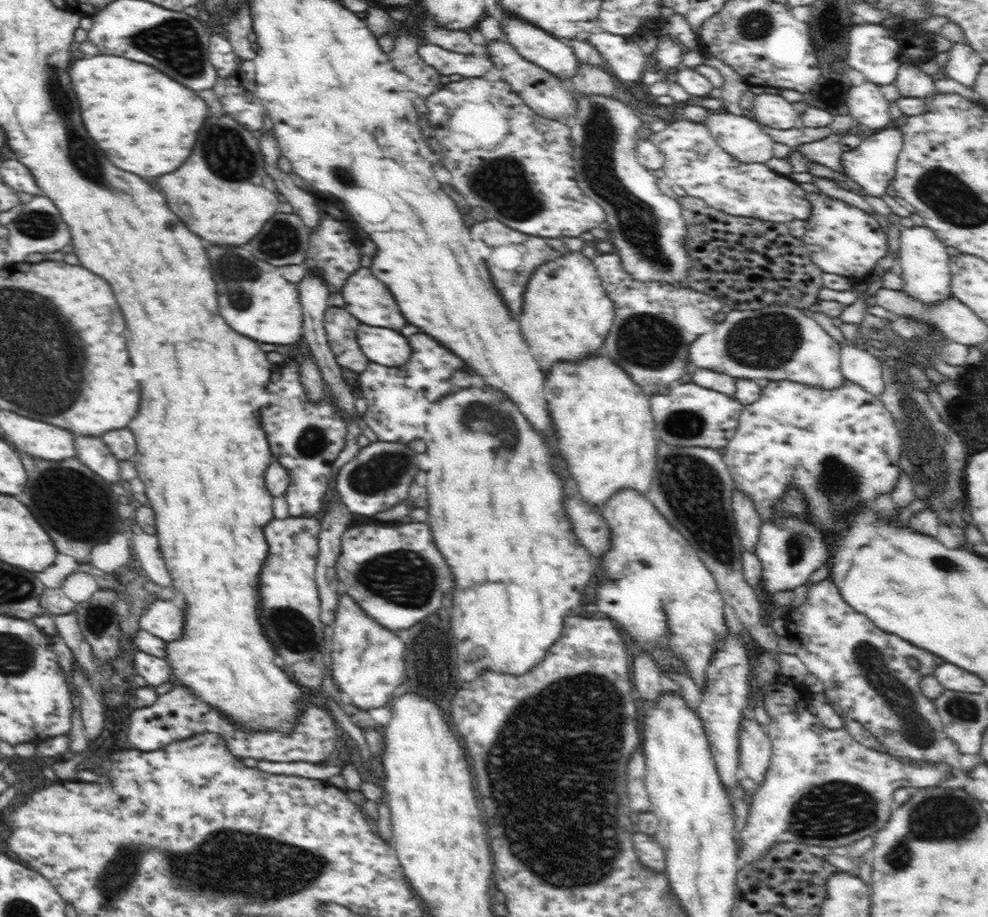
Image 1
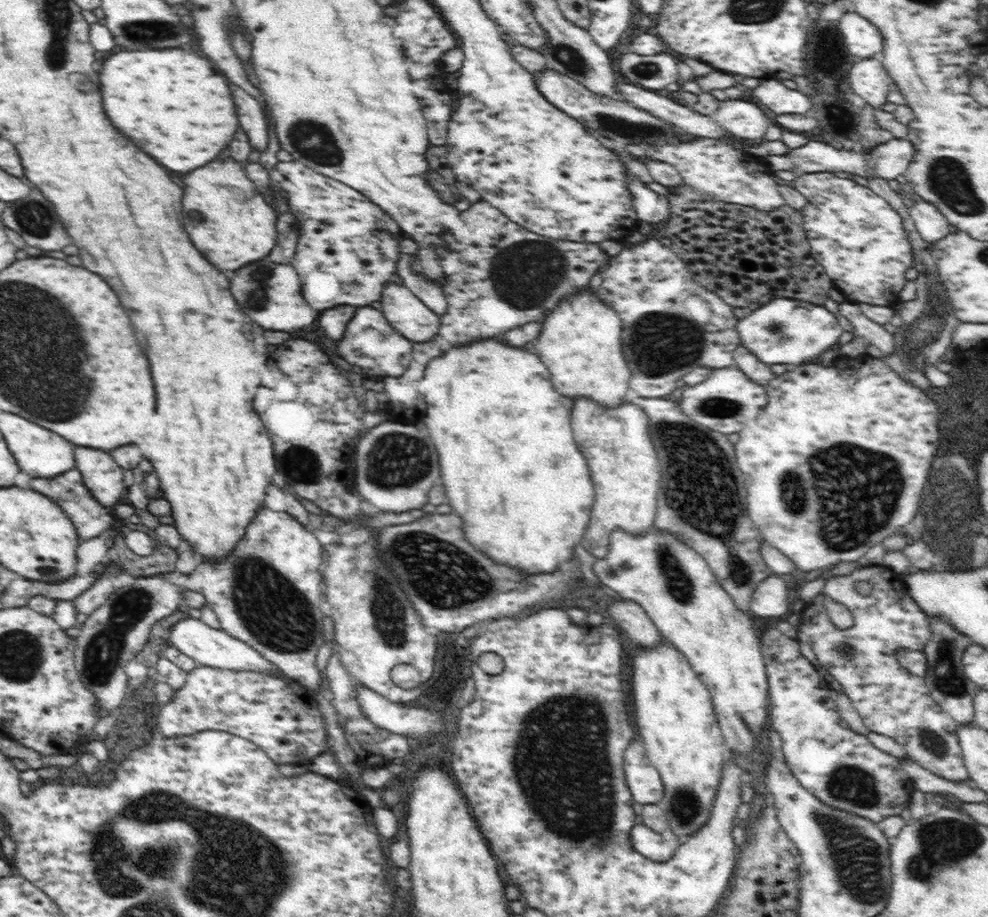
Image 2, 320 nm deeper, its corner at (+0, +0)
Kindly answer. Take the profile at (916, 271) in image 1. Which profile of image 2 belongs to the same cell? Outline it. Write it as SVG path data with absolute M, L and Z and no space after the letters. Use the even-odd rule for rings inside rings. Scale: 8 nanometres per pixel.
M926 200L914 202L909 208L909 213L914 219L916 230L928 244L944 238L954 230L953 226L944 217L944 214Z

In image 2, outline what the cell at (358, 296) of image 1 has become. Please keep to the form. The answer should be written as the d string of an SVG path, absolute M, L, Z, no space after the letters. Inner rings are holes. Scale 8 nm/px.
M388 282L382 292L380 310L404 338L420 343L438 334L440 315L428 310L408 288Z

